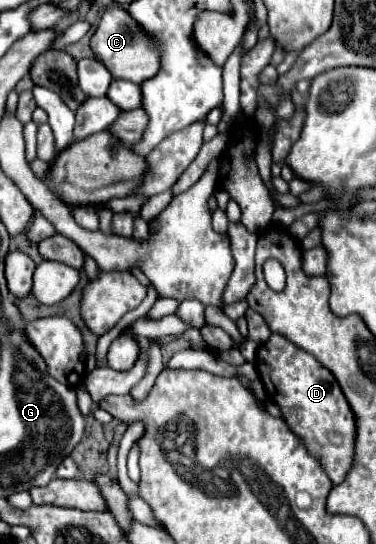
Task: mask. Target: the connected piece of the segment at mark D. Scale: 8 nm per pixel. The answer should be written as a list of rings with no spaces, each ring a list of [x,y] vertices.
[[[273,334],[257,350],[257,370],[267,396],[281,406],[291,432],[303,440],[311,456],[319,460],[333,484],[341,484],[355,464],[357,418],[339,388],[335,376],[311,354],[297,348],[279,334]]]

